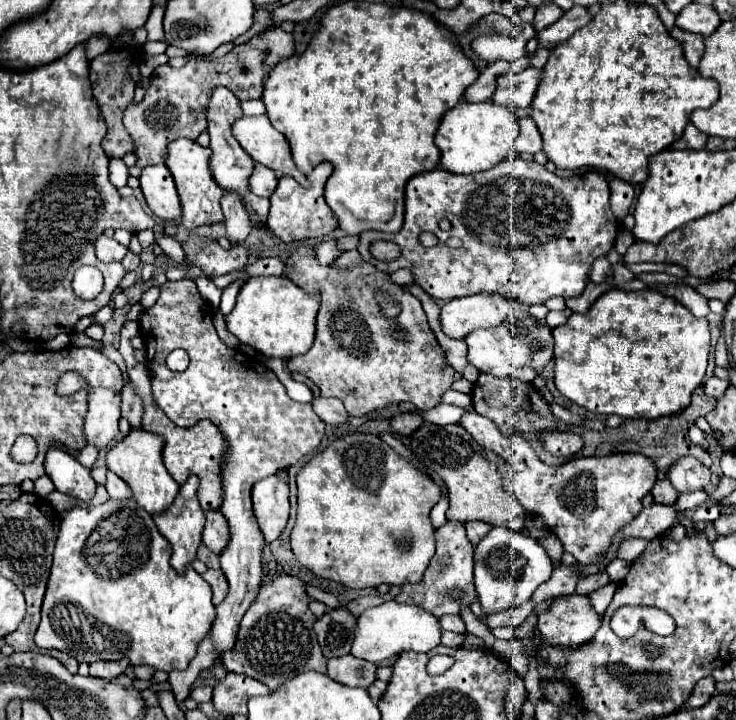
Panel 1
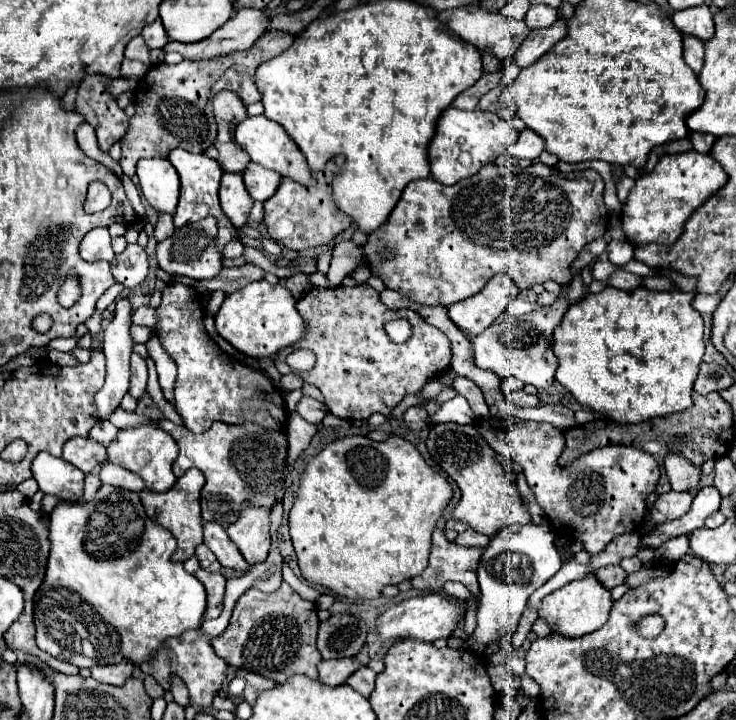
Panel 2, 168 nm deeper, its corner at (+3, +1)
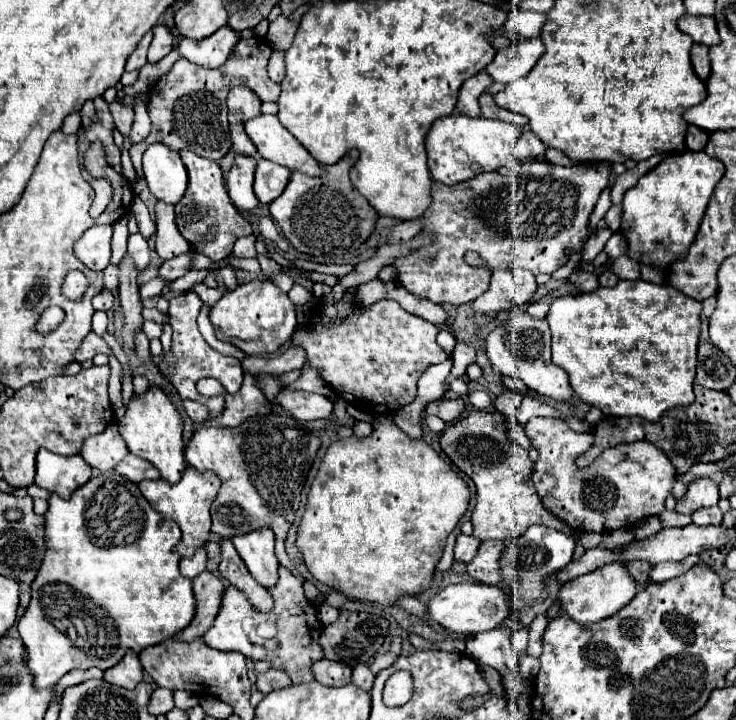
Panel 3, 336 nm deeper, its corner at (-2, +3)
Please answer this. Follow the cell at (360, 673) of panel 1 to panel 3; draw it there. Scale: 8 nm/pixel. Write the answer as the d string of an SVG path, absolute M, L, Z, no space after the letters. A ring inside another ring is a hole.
M321 659L315 661L311 665L311 671L315 675L315 679L321 685L331 685L331 687L341 687L347 685L351 679L351 667L345 663L337 663L337 661L329 661L329 659Z

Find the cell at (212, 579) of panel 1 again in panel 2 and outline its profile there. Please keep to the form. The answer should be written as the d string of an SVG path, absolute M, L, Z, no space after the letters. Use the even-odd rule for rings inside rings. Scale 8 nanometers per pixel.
M198 569L196 579L206 587L208 593L208 605L206 605L206 615L204 619L214 619L222 611L222 601L224 601L224 589L226 589L226 579L222 573L210 573L206 569Z

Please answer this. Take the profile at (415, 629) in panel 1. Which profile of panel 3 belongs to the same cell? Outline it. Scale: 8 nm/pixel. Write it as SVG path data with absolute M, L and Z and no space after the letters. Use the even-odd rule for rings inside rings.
M459 583L449 585L429 601L429 617L437 621L441 627L473 635L481 631L489 631L499 627L509 615L513 613L511 599L507 599L507 593L495 585L483 585L483 583Z

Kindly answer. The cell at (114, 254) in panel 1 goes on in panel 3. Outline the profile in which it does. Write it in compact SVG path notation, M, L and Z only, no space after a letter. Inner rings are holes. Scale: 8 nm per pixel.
M97 225L85 231L75 243L77 259L93 271L103 271L111 257L111 233L111 225Z

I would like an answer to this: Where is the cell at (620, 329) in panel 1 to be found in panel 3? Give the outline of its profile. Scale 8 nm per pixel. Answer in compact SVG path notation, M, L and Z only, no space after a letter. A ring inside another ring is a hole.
M643 279L637 281L619 281L615 287L599 287L597 291L591 293L579 293L579 295L565 295L559 297L551 303L551 309L547 313L547 323L551 329L551 351L553 351L553 361L555 365L563 367L569 373L571 385L575 393L589 405L599 407L605 415L609 417L643 417L647 421L659 421L659 417L679 405L689 405L695 401L693 395L693 379L695 379L695 367L697 367L697 341L699 341L699 331L701 331L701 303L683 295L671 285L655 285Z

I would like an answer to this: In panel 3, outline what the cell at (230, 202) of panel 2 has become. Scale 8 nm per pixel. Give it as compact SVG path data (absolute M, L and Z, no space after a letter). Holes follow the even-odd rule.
M235 155L235 161L227 173L227 191L231 201L247 211L255 211L259 205L253 193L253 173L257 167L257 157Z

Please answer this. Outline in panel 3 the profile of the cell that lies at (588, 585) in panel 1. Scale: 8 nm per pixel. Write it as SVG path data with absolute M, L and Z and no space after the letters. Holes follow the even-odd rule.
M627 563L627 567L629 567L629 573L635 577L635 581L641 587L649 585L649 571L651 571L649 563Z

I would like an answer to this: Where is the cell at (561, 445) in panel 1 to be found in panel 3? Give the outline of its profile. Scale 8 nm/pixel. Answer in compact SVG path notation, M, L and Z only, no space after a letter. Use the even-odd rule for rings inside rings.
M533 417L525 425L525 431L539 451L539 461L535 463L535 473L533 473L533 485L537 489L537 495L539 495L543 507L547 511L551 511L553 515L557 515L561 521L565 521L571 529L581 531L581 533L583 531L607 533L613 529L635 527L645 517L659 515L665 511L665 499L673 491L677 475L675 475L673 463L653 443L635 441L635 443L611 447L611 449L603 451L601 457L593 465L579 469L575 460L593 444L594 437L591 432L571 431L563 419L555 419L555 417Z

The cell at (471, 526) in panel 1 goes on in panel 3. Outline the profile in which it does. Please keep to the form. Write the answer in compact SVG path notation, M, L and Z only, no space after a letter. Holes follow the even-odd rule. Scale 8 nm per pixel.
M459 535L457 537L457 545L455 545L455 559L461 563L471 563L471 559L477 555L479 549L479 539L471 537L471 535Z

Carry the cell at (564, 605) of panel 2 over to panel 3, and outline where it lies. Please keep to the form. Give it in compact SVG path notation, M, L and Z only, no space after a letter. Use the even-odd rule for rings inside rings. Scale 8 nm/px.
M607 563L591 573L567 581L559 591L559 599L563 613L567 613L581 625L591 625L611 617L615 611L625 607L635 597L635 593L637 593L637 583L627 571L627 567L623 563Z

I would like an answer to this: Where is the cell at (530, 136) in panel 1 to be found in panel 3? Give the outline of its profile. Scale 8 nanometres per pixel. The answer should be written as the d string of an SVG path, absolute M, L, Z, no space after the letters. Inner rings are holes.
M525 131L521 133L521 137L517 139L515 147L513 147L513 157L517 159L535 159L541 157L545 153L545 145L543 141L533 133L533 131Z

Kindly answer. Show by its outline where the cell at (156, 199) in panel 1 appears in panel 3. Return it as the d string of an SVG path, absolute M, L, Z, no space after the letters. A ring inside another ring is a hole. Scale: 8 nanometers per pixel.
M155 143L145 151L143 173L151 193L165 203L177 203L187 189L187 171L179 153L163 143Z

